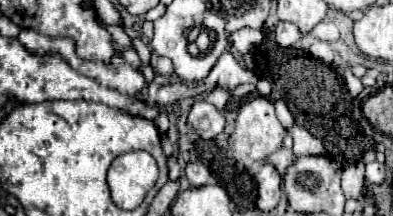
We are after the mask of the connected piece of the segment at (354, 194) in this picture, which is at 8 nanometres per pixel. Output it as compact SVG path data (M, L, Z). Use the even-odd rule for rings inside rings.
M358 161L342 171L342 189L348 199L362 199L364 187L364 163Z

